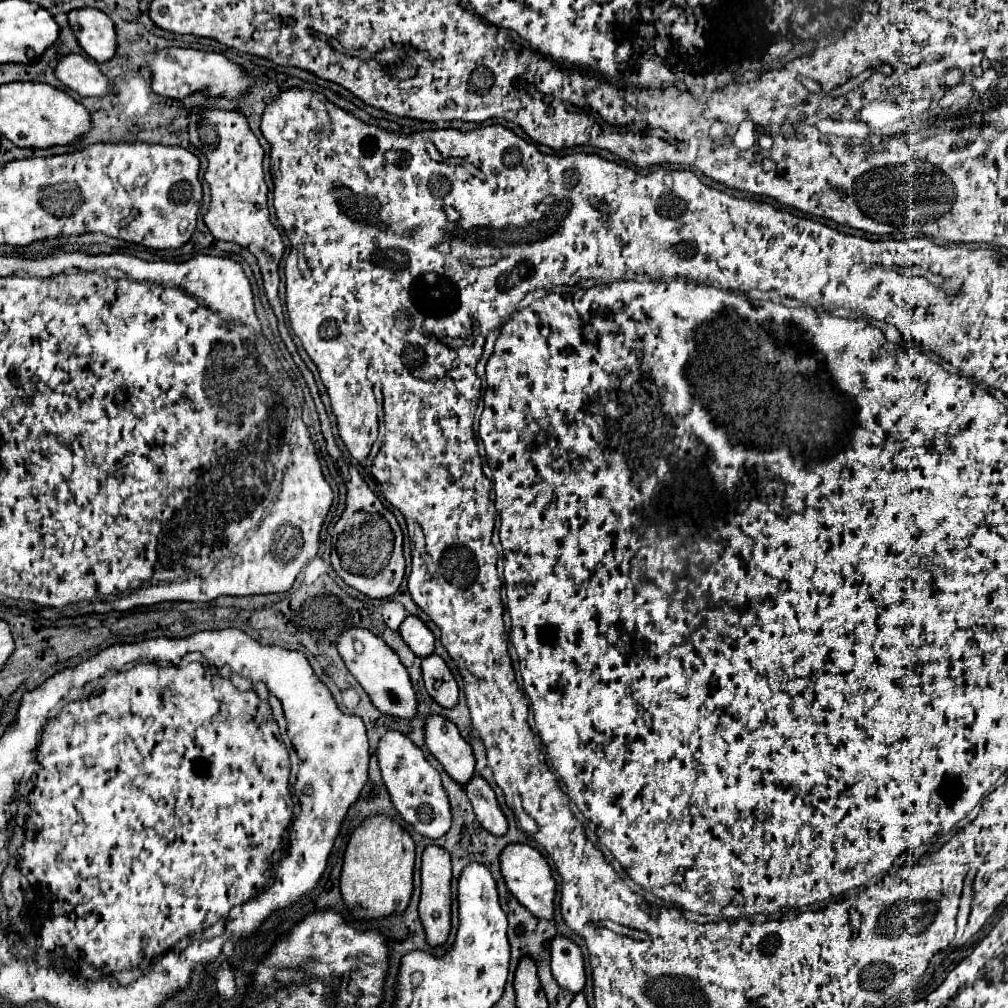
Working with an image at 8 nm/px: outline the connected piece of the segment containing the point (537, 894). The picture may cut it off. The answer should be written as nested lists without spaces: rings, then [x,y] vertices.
[[[513,843],[507,845],[501,851],[501,861],[499,861],[499,869],[503,875],[503,881],[507,885],[507,889],[513,893],[513,897],[525,907],[529,909],[535,917],[543,917],[543,919],[551,919],[553,917],[553,897],[555,897],[555,881],[551,877],[551,869],[545,861],[545,857],[523,843]]]

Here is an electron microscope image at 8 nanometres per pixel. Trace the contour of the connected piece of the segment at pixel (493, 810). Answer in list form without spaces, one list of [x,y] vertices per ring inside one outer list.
[[[475,775],[469,779],[469,783],[463,785],[463,789],[469,797],[469,803],[473,805],[473,813],[477,817],[479,825],[493,835],[505,835],[507,819],[501,813],[501,809],[497,805],[497,797],[495,797],[493,789],[489,787],[489,783],[483,777]]]

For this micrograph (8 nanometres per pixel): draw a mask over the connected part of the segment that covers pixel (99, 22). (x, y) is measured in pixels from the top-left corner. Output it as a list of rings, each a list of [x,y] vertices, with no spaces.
[[[91,7],[73,9],[67,13],[67,21],[81,49],[91,59],[101,63],[113,57],[117,45],[113,33],[113,21],[103,11]]]

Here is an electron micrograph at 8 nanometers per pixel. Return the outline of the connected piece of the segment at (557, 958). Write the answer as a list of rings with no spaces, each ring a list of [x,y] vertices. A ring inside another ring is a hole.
[[[555,937],[551,943],[551,975],[557,985],[577,995],[585,985],[585,963],[579,947],[563,937]]]

